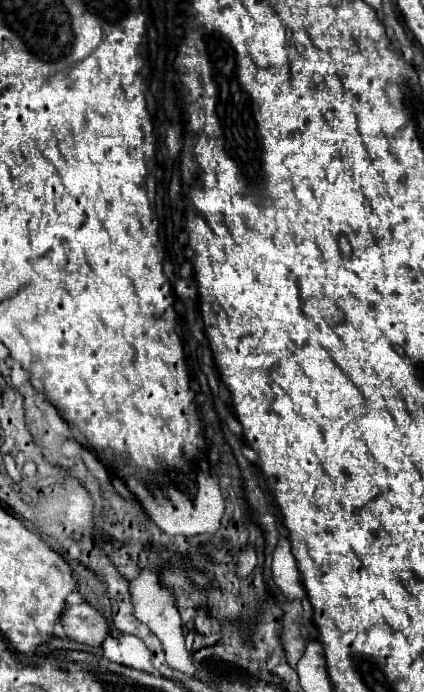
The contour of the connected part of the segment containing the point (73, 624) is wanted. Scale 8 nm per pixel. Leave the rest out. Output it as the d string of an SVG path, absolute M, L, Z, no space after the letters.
M69 605L61 617L61 625L69 639L89 647L101 647L103 639L109 635L107 619L91 605Z

